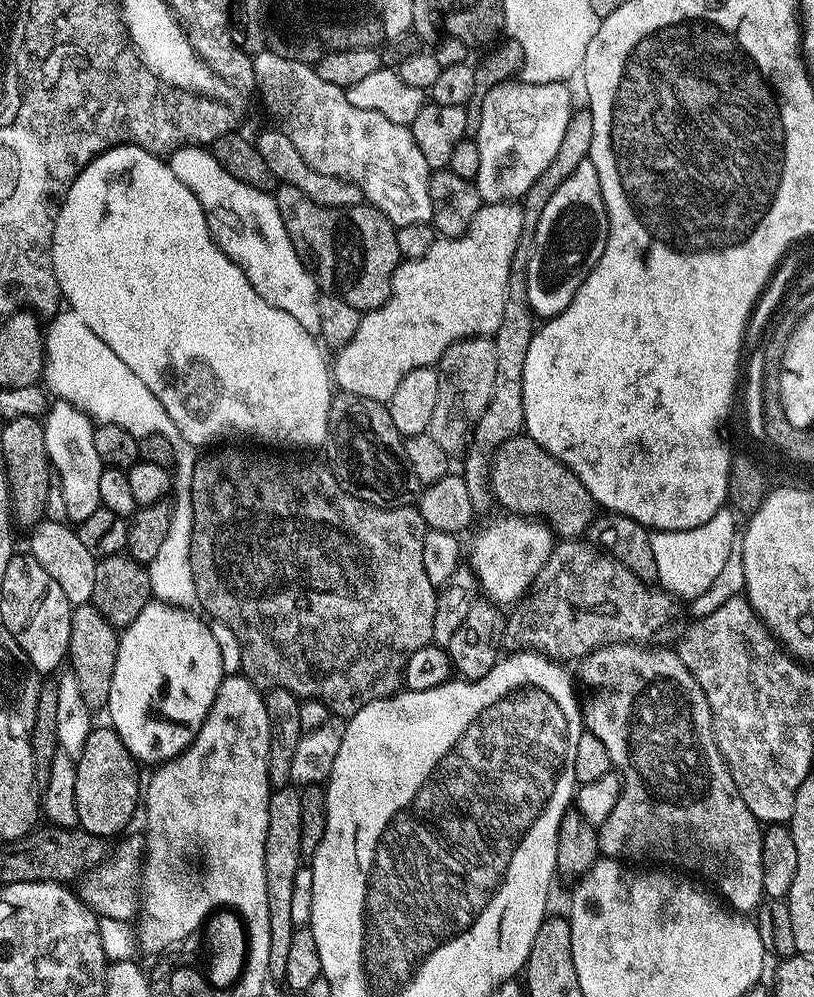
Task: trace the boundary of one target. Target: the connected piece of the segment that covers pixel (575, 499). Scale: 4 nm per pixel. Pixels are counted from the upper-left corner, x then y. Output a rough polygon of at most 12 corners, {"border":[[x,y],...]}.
{"border":[[527,434],[490,457],[493,501],[560,538],[587,533],[598,505]]}

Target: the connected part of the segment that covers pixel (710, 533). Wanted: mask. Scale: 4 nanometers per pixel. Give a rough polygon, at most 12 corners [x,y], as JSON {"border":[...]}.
{"border":[[737,513],[651,533],[659,587],[691,602],[737,547]]}

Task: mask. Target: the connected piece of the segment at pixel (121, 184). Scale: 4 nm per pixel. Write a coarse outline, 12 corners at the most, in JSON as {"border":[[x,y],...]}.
{"border":[[171,163],[59,201],[67,307],[188,444],[328,443],[329,361]]}

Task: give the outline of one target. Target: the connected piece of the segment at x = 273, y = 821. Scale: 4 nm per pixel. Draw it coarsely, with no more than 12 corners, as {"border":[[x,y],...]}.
{"border":[[268,798],[264,847],[269,973],[283,977],[294,874],[302,866],[302,798]]}

